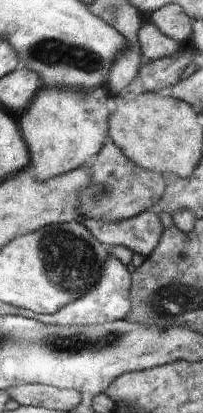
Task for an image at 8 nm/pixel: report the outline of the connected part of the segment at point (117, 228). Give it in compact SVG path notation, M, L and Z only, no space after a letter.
M152 209L127 220L85 220L83 224L109 250L124 245L145 258L157 247L164 230L159 216Z

